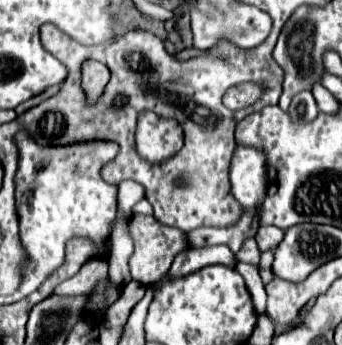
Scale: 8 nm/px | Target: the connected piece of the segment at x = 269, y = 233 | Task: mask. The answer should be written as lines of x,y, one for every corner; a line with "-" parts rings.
259,226
257,234
255,234
255,240
257,240
261,252
273,250
283,240
283,232
277,226

